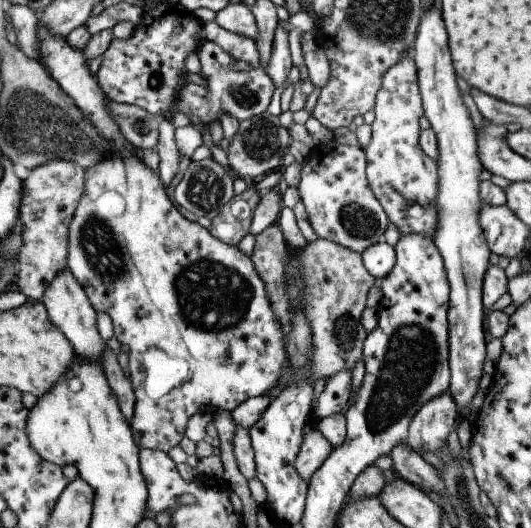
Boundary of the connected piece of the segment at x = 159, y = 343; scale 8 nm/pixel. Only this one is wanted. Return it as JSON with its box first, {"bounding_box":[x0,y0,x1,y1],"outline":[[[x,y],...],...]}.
{"bounding_box":[37,17,285,453],"outline":[[[37,17],[37,43],[39,49],[38,62],[42,68],[50,75],[50,78],[58,84],[78,107],[84,118],[95,128],[95,131],[105,141],[109,141],[112,150],[109,155],[103,156],[97,163],[83,169],[83,193],[75,204],[75,209],[70,219],[67,232],[67,255],[66,268],[71,275],[80,283],[84,294],[90,301],[95,312],[106,313],[113,326],[113,336],[120,344],[126,344],[128,352],[128,373],[133,393],[135,405],[133,415],[129,425],[134,439],[134,444],[139,449],[156,449],[167,453],[172,447],[180,442],[185,434],[185,426],[190,416],[194,413],[204,411],[231,411],[244,400],[263,396],[266,391],[273,387],[279,379],[281,364],[285,357],[283,351],[283,334],[280,325],[277,323],[275,314],[270,308],[268,297],[266,296],[265,284],[260,280],[251,260],[242,254],[234,245],[227,245],[217,238],[214,238],[208,229],[203,228],[196,221],[189,221],[183,217],[179,210],[171,203],[166,195],[164,185],[161,183],[157,172],[144,165],[141,159],[141,150],[138,150],[128,143],[123,134],[119,131],[119,126],[115,125],[114,119],[109,115],[106,108],[109,100],[99,87],[97,76],[89,71],[89,64],[81,50],[72,48],[64,37],[59,37],[51,33],[46,27],[38,23]]]}

